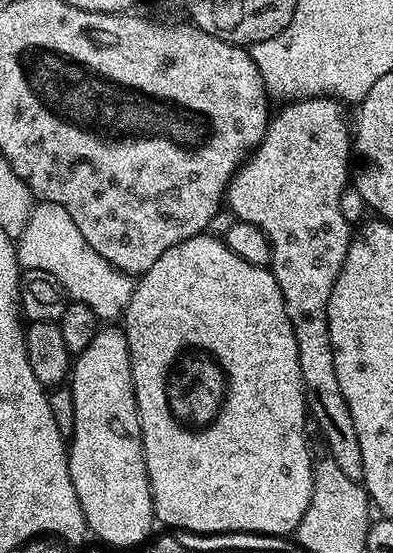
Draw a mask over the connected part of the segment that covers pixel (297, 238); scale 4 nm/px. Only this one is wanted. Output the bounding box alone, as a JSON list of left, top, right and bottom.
[225,96,363,481]

